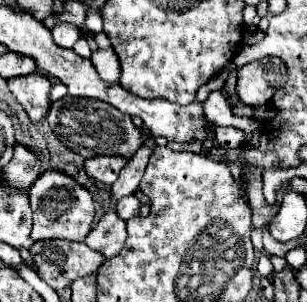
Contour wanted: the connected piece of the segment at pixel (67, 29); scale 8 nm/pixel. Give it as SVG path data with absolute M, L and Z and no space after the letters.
M63 23L53 29L53 41L55 41L55 45L59 45L63 49L71 49L79 37L81 37L81 31L75 25Z

